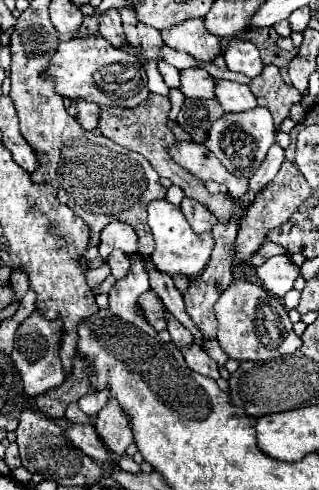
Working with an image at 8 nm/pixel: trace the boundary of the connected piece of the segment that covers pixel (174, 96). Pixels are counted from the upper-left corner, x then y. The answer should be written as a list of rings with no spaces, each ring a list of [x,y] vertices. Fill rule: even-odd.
[[[170,88],[168,98],[171,103],[171,110],[168,117],[170,120],[177,122],[177,116],[181,110],[182,104],[184,103],[185,96],[180,90]]]

